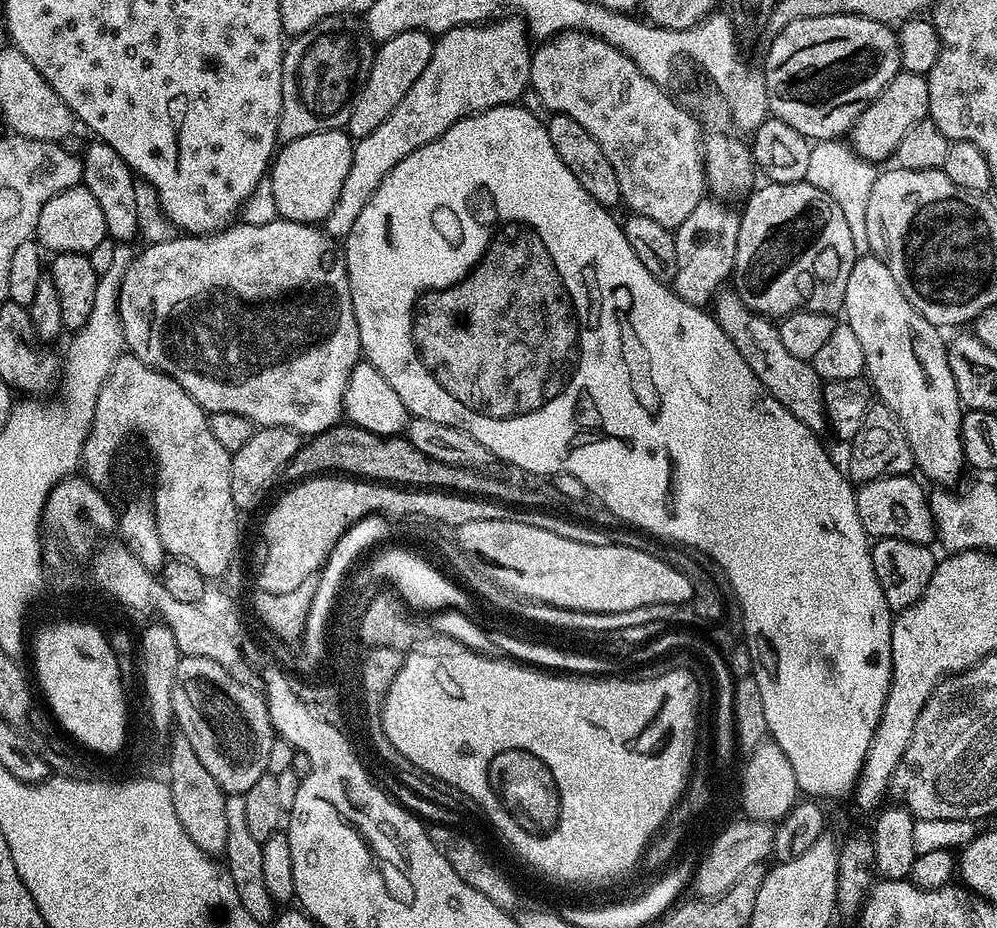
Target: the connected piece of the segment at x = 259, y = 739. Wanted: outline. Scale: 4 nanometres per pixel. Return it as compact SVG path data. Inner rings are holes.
M181 656L174 674L172 715L179 735L190 742L202 766L225 793L243 794L269 771L274 733L268 703L255 687L238 682L218 662Z

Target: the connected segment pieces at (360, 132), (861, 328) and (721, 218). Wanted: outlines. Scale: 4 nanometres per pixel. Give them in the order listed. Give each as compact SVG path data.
M410 30L406 34L398 34L394 38L383 41L377 47L376 57L370 66L370 74L366 78L366 82L359 85L352 102L350 118L346 125L349 136L353 138L369 136L372 131L378 130L378 126L382 126L382 122L386 122L386 118L390 118L394 106L398 106L402 102L402 98L408 96L410 86L414 86L414 82L418 82L418 74L422 74L426 70L426 66L431 64L433 43L433 37L429 33Z
M861 255L850 270L842 309L850 330L858 338L864 366L875 395L900 422L913 452L915 467L925 472L936 486L952 486L963 472L962 422L965 409L954 386L946 340L937 328L902 294L894 274L878 257Z
M714 198L702 199L698 206L690 212L685 222L680 223L673 231L675 249L677 251L678 270L675 271L672 289L680 300L686 300L691 304L705 307L721 289L723 285L721 283L731 277L732 271L736 267L740 215L736 210L733 211L730 208L733 207Z

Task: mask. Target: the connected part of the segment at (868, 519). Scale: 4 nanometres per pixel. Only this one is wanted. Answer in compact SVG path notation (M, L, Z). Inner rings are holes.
M911 475L886 476L874 481L866 481L856 488L856 505L858 506L858 518L862 518L862 526L867 530L869 537L885 540L886 538L898 538L906 542L914 542L925 546L931 545L937 539L936 519L928 505L929 493L918 481L912 480Z

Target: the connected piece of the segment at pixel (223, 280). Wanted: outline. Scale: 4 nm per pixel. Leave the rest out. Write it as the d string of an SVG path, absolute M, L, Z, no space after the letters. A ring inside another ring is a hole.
M277 218L265 224L236 222L223 232L206 236L176 234L170 240L148 244L141 256L140 253L133 255L126 278L122 278L120 283L118 310L127 351L150 367L172 376L174 382L178 382L178 386L182 386L182 390L186 390L186 394L190 394L190 398L194 398L194 402L198 402L207 413L230 410L230 414L242 414L257 426L289 428L304 438L314 437L327 428L335 428L344 416L346 386L354 366L361 363L362 353L358 322L350 298L348 267L344 264L338 244L331 239L335 240L323 227Z

